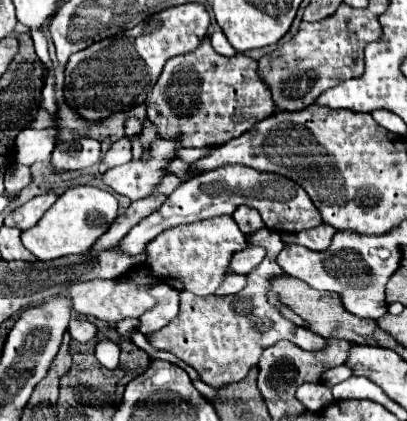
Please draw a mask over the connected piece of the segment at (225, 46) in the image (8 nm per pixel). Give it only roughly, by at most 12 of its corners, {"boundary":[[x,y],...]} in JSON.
{"boundary":[[220,29],[210,35],[210,43],[220,55],[234,55]]}

